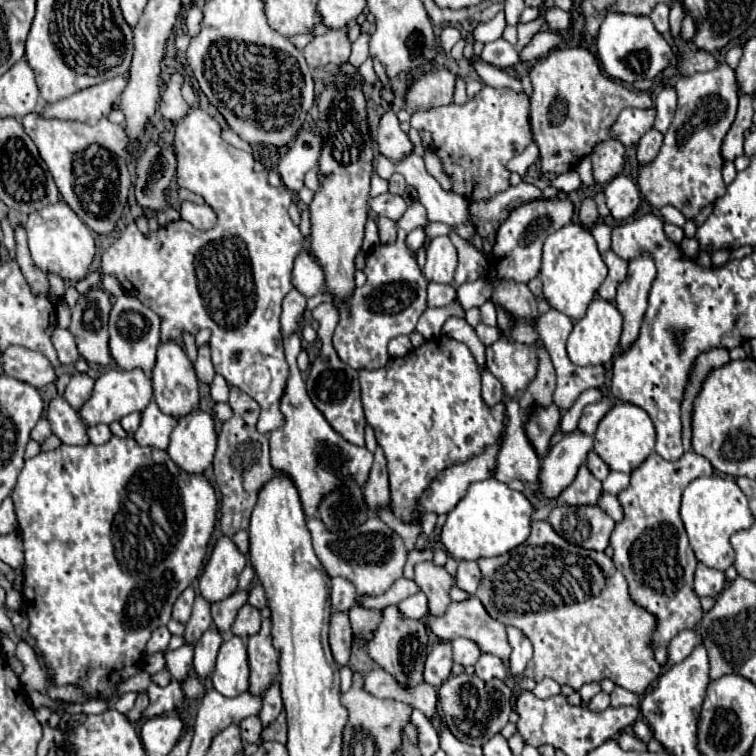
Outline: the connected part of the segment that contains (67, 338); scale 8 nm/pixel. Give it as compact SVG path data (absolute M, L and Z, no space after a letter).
M55 328L55 332L53 332L53 346L57 350L57 356L59 356L61 364L73 364L79 358L77 344L75 344L73 334L69 330Z

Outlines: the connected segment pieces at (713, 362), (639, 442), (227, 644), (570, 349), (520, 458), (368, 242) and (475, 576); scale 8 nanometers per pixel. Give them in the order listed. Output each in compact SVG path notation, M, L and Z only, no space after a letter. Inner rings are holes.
M711 348L709 352L701 352L693 364L693 372L689 372L689 388L685 390L681 402L681 420L683 420L683 444L685 450L691 450L691 404L697 392L701 390L701 382L709 370L723 366L729 362L729 354L725 348Z
M615 402L613 408L605 414L605 418L599 422L593 440L595 440L593 450L605 460L605 464L607 464L611 470L631 472L631 470L635 470L635 468L653 452L653 448L655 448L653 422L649 420L649 414L647 414L643 408L637 408L635 404Z
M229 636L221 644L211 682L217 692L229 698L239 696L249 688L247 650L245 650L245 642L239 636Z
M595 298L589 308L587 314L575 322L573 332L569 334L567 340L567 354L571 358L573 364L577 366L593 366L593 364L607 364L613 360L613 354L619 346L619 338L621 338L621 326L623 326L623 316L617 310L617 306L613 302Z
M507 400L505 408L507 408L507 422L505 422L501 448L495 460L493 478L501 482L509 482L513 478L521 482L537 482L541 460L523 432L519 402Z
M367 220L365 224L365 242L363 242L363 250L369 252L379 244L379 234L377 234L377 224L375 220Z
M461 560L459 562L459 568L457 568L457 576L455 576L455 584L469 592L469 594L475 594L477 590L477 584L481 580L481 570L477 568L475 562L467 562L467 560Z

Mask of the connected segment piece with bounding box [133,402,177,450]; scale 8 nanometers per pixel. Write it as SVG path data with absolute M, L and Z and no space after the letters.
M151 402L145 410L143 410L143 418L141 418L141 426L139 430L133 434L133 438L137 440L137 444L141 446L151 446L151 448L161 448L165 450L169 446L169 436L175 428L177 420L163 414L159 410L159 406L155 402Z

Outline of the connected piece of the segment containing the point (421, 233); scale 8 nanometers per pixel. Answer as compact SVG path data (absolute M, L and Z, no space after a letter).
M417 228L417 230L413 230L413 232L407 236L407 244L409 244L409 248L413 248L415 252L421 248L423 242L425 242L425 228Z

